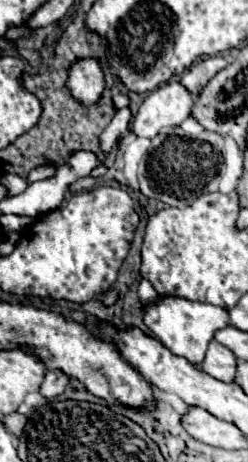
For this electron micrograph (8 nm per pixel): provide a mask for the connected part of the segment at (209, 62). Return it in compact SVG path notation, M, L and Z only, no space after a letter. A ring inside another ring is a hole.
M210 57L210 59L204 59L204 61L198 61L194 63L194 67L190 67L188 71L182 73L180 81L182 85L190 91L190 93L200 93L200 89L210 81L210 77L214 73L218 73L222 67L224 67L224 59L220 57Z

